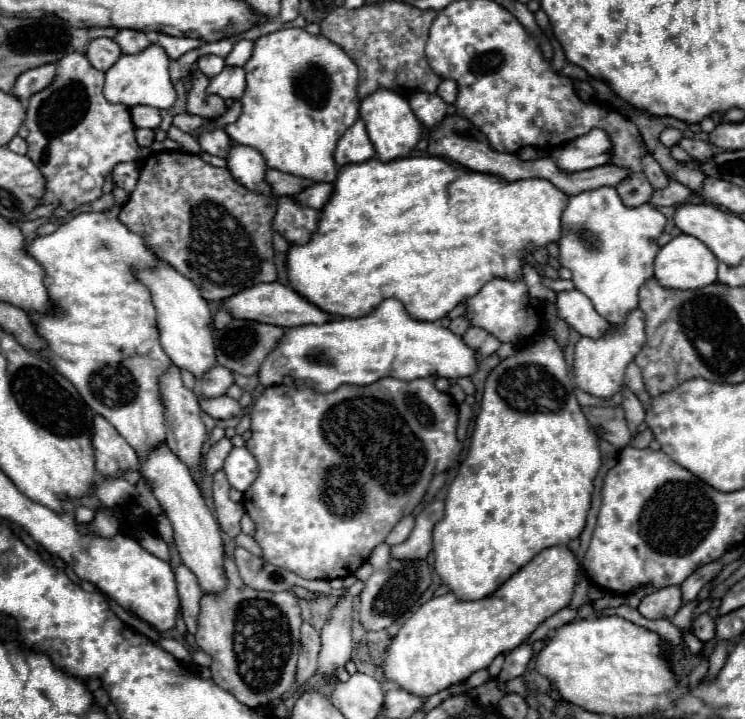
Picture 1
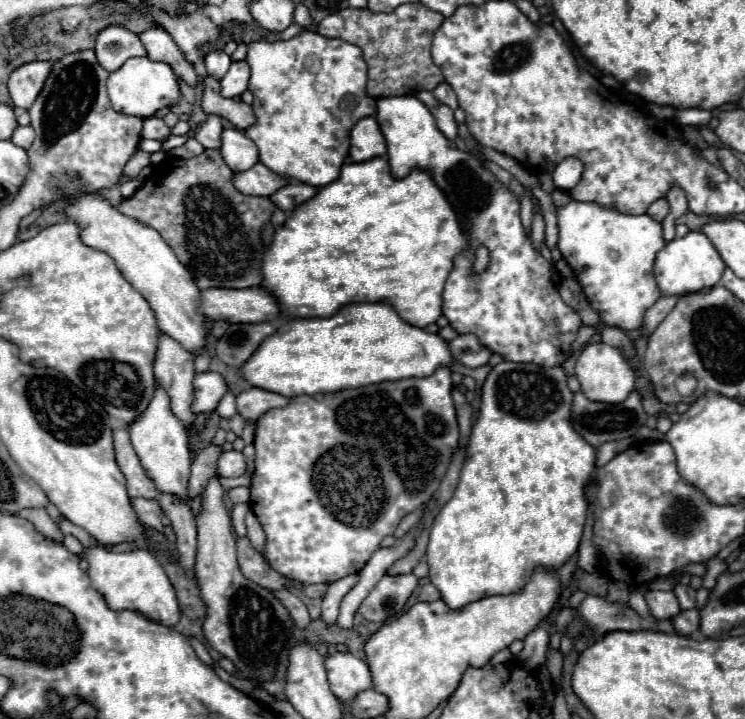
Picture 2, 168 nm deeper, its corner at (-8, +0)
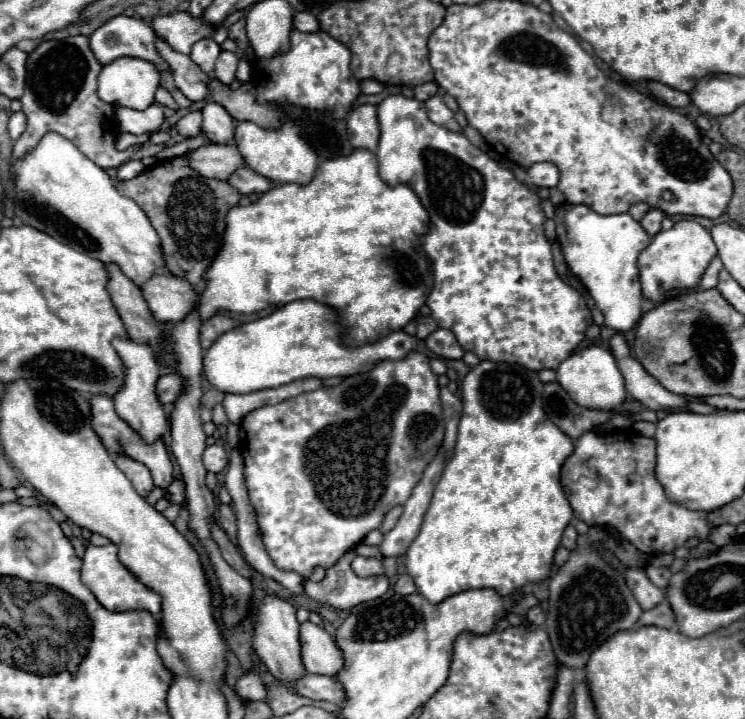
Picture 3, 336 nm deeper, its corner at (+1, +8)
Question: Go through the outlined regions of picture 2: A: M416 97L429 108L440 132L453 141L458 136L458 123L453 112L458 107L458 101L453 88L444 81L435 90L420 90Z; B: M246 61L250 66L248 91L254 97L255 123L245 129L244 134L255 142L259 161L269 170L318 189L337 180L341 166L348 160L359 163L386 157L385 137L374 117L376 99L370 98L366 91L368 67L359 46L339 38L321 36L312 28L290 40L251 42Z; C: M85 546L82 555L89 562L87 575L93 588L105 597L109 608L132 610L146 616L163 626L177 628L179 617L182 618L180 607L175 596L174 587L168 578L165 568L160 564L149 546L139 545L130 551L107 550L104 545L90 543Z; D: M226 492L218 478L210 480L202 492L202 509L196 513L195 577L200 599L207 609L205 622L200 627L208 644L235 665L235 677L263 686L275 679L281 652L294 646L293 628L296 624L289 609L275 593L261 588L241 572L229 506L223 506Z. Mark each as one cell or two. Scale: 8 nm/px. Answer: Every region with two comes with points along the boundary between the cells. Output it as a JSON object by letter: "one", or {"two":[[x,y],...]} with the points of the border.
{"A":{"two":[[432,91],[440,101],[453,110]]},"B":{"two":[[373,116],[362,117],[350,129],[350,145],[347,155],[349,159]]},"C":"one","D":"one"}

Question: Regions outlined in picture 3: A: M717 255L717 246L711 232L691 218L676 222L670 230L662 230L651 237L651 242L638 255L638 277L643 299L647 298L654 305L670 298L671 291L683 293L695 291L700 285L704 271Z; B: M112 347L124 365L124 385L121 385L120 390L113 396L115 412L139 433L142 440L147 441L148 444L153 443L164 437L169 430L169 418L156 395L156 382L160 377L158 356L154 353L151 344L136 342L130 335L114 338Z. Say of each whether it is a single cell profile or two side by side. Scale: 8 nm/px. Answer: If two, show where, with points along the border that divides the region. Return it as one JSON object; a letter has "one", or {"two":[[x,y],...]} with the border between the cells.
{"A":"one","B":"one"}

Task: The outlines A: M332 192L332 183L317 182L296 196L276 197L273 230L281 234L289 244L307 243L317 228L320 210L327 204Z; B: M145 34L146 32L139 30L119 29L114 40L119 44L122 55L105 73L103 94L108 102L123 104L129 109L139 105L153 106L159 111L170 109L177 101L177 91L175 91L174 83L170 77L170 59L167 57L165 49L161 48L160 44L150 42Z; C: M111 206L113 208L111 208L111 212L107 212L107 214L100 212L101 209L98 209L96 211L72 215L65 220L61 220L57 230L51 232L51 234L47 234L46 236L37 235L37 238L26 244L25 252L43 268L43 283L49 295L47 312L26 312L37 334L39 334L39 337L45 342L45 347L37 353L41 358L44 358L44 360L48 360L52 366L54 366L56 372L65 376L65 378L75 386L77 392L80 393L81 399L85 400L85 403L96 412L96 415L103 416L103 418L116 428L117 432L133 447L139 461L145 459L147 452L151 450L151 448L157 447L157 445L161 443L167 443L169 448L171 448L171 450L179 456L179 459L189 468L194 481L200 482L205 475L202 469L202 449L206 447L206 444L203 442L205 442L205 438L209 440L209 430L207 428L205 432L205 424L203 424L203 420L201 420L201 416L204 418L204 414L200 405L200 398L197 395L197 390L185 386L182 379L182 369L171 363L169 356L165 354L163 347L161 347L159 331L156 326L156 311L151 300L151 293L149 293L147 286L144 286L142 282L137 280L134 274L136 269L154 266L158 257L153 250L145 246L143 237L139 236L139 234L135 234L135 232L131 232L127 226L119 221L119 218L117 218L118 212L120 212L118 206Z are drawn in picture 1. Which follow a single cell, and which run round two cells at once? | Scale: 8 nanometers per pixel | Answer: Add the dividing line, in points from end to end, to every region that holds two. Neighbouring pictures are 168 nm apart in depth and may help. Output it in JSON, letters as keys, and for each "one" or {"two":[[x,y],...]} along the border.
{"A":{"two":[[291,197],[300,205],[306,205],[319,211]]},"B":{"two":[[152,43],[136,53],[122,54]]},"C":{"two":[[171,363],[157,380],[158,400],[164,413],[166,442]]}}

